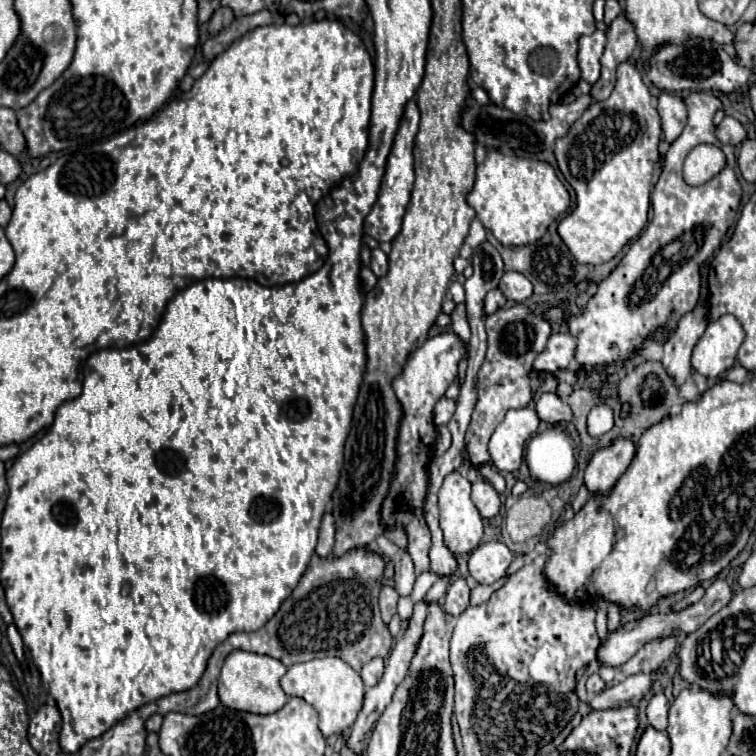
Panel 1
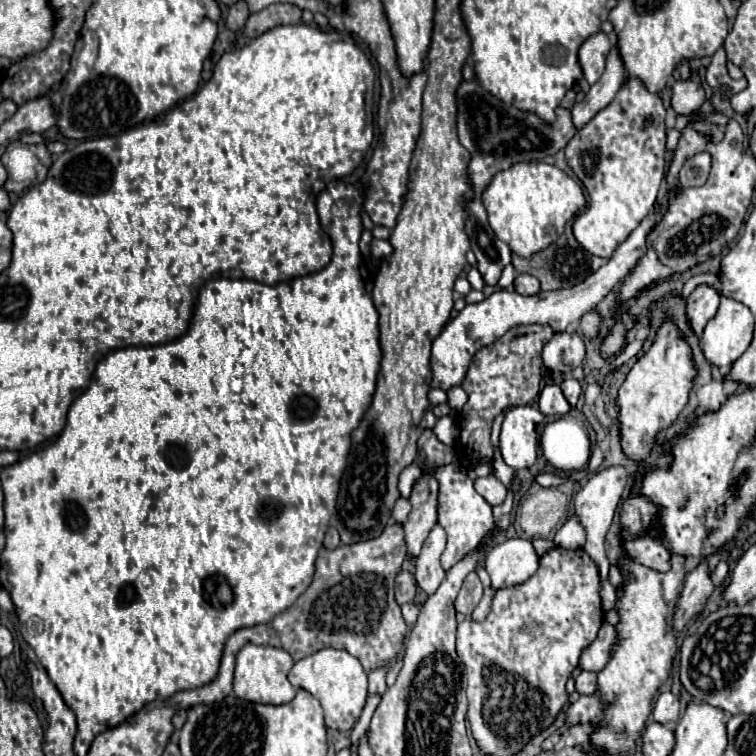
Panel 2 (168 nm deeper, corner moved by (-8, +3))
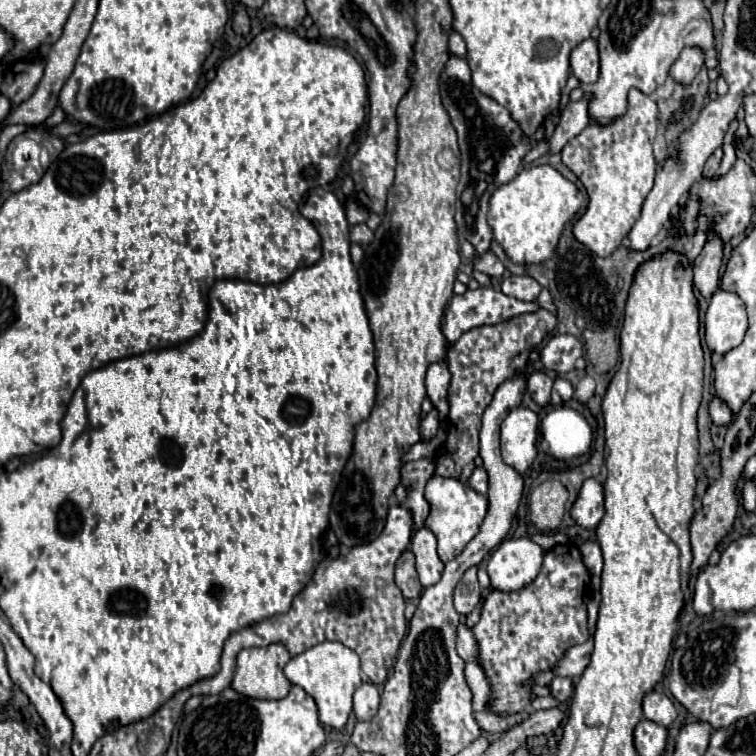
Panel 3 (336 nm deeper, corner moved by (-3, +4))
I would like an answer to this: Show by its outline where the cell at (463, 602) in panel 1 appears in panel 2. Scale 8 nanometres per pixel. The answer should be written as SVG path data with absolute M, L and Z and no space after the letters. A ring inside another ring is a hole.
M470 572L458 592L458 598L456 598L456 612L468 616L474 612L474 608L478 606L482 598L482 584L476 576L476 572Z

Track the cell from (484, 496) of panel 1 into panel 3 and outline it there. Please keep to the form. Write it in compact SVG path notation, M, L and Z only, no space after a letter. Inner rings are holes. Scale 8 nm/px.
M475 467L473 475L469 477L469 487L475 489L477 493L487 493L487 471L483 467Z

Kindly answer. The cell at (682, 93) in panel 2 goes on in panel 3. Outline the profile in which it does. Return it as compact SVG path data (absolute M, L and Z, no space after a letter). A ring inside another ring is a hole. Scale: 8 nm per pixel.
M683 47L679 59L671 67L671 75L679 83L691 83L693 77L703 67L703 61L705 61L703 49L699 49L699 47Z

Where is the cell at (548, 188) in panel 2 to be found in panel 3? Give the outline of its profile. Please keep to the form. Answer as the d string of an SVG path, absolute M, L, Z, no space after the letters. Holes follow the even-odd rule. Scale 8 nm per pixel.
M551 165L525 167L511 183L501 185L493 193L489 201L487 223L493 231L493 239L503 247L511 263L533 265L551 259L563 227L573 219L581 205L581 191L557 169Z

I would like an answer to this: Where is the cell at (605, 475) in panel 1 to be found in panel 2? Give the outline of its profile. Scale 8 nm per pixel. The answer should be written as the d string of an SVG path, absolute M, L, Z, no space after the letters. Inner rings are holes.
M608 466L608 468L600 470L598 474L594 474L588 480L588 484L582 486L580 492L574 498L576 516L580 518L582 526L586 528L584 552L596 562L602 580L608 580L608 570L610 570L610 562L606 558L606 548L604 548L604 538L606 538L606 532L608 532L610 524L612 524L614 512L618 508L618 502L620 502L620 496L624 492L626 484L628 484L628 470L624 466Z

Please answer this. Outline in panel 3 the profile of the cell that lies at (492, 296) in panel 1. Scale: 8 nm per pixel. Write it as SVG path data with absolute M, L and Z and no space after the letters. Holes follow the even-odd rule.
M487 251L487 253L483 253L483 255L477 255L477 257L473 259L473 267L475 267L477 271L481 271L481 273L487 273L487 275L493 277L493 279L499 279L499 277L503 275L503 271L505 271L503 261L501 261L493 251Z

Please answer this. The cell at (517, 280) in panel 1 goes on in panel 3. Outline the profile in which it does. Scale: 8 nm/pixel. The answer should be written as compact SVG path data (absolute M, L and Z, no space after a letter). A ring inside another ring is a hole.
M511 275L507 279L503 279L501 283L501 291L509 297L515 297L519 301L535 301L541 285L533 279L533 277L523 277L523 275Z

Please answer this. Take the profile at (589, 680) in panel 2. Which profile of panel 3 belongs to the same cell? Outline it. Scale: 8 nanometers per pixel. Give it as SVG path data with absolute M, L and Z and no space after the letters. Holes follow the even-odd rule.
M555 677L549 683L549 691L557 701L567 701L573 695L573 679L569 677Z

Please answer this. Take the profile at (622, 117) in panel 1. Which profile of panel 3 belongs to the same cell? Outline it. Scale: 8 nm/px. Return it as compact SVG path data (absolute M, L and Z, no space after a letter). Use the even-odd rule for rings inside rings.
M631 89L629 109L623 117L615 119L607 127L591 123L561 151L563 163L581 179L589 195L587 211L575 223L573 235L599 257L609 257L623 243L623 237L627 237L639 219L643 201L653 187L653 141L657 135L657 115L659 111L655 101L649 95Z

